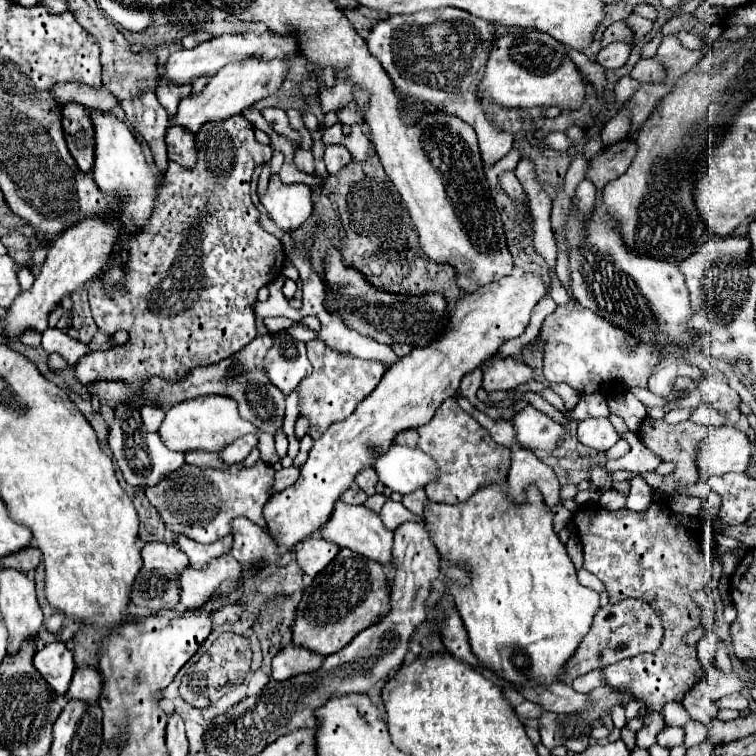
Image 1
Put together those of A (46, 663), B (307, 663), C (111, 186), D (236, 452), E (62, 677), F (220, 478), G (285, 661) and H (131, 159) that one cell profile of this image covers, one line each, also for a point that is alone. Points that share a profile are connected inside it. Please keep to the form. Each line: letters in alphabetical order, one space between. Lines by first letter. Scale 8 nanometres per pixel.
A E
B G
C H
D
F

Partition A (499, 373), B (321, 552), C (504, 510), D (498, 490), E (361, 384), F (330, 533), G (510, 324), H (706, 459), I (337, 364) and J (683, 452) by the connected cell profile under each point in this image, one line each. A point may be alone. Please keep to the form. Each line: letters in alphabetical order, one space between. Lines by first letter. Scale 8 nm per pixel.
A
B
C D
E I
F
G
H
J

